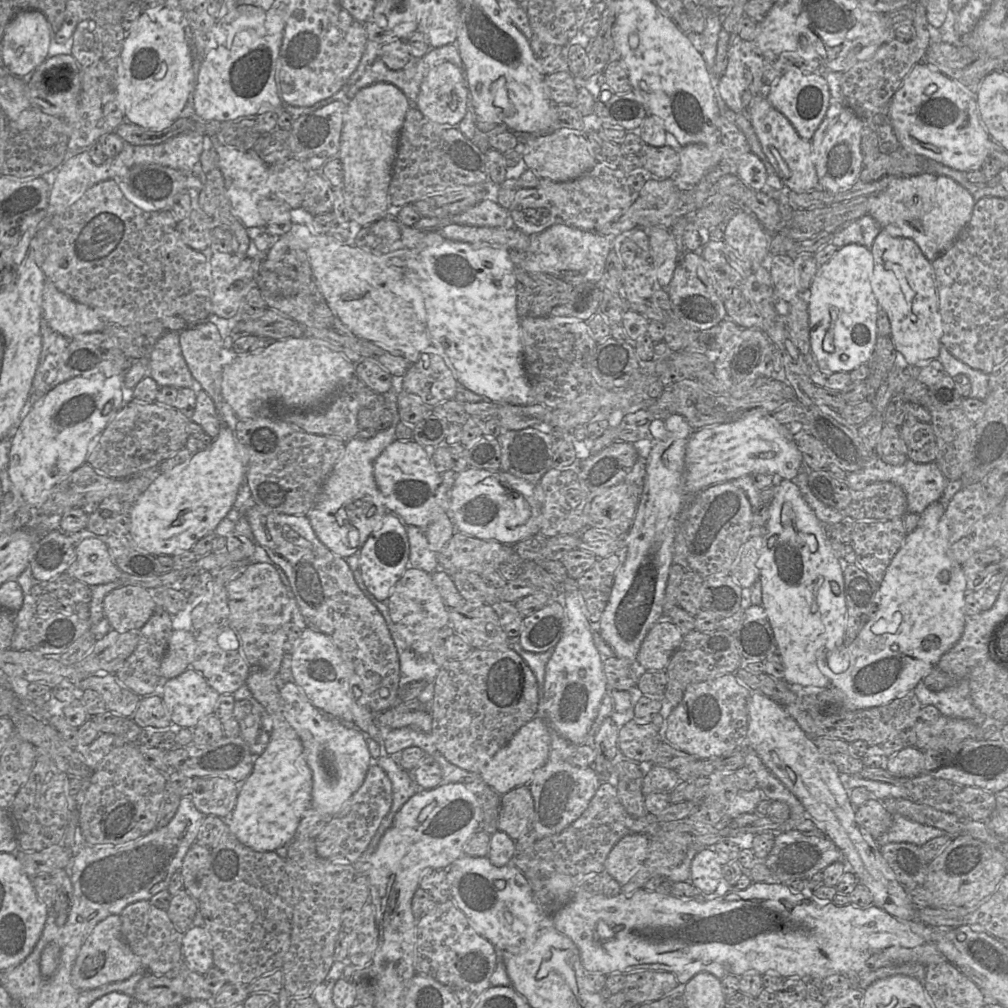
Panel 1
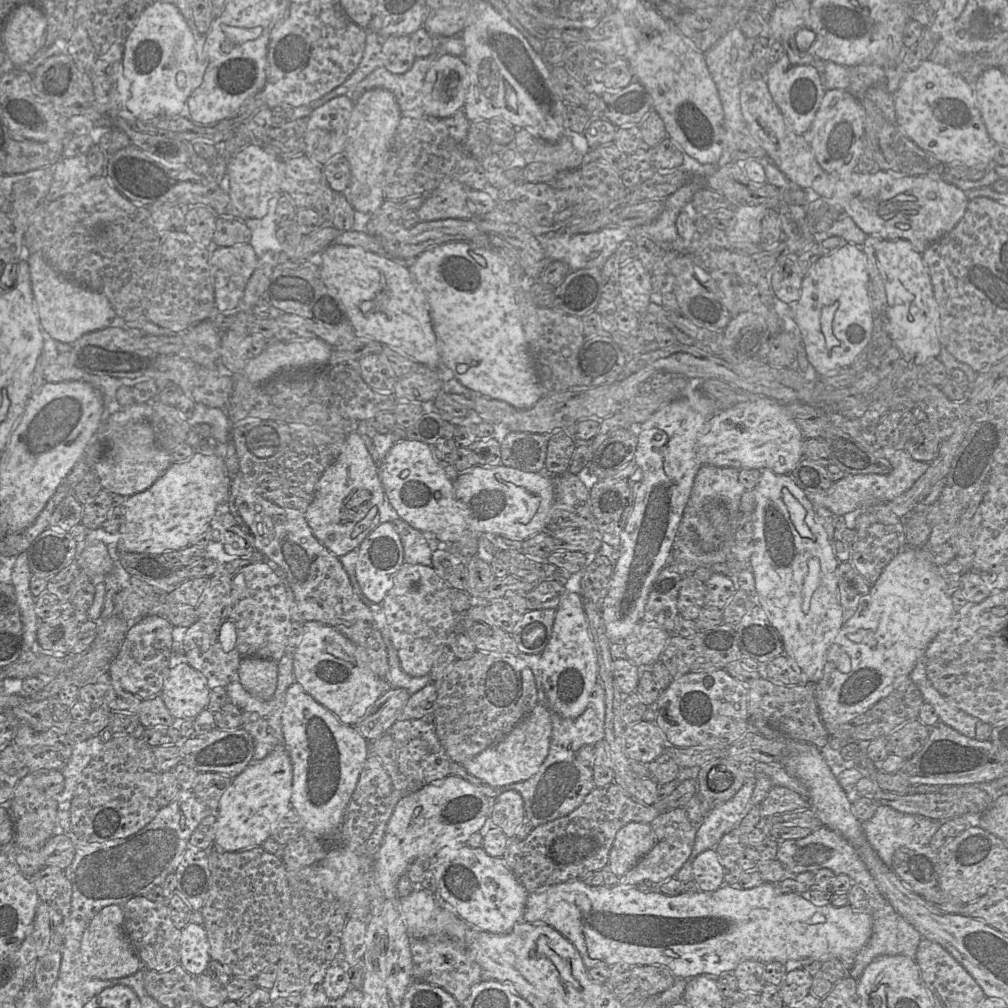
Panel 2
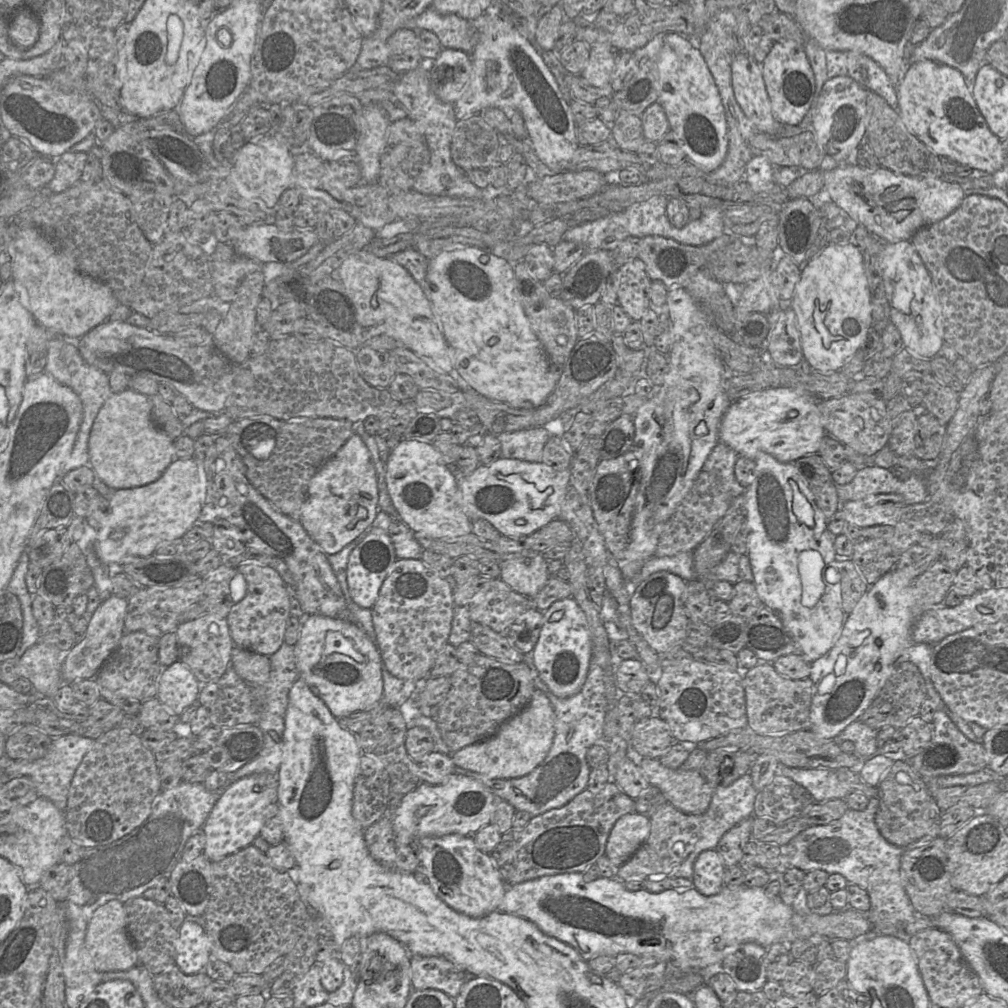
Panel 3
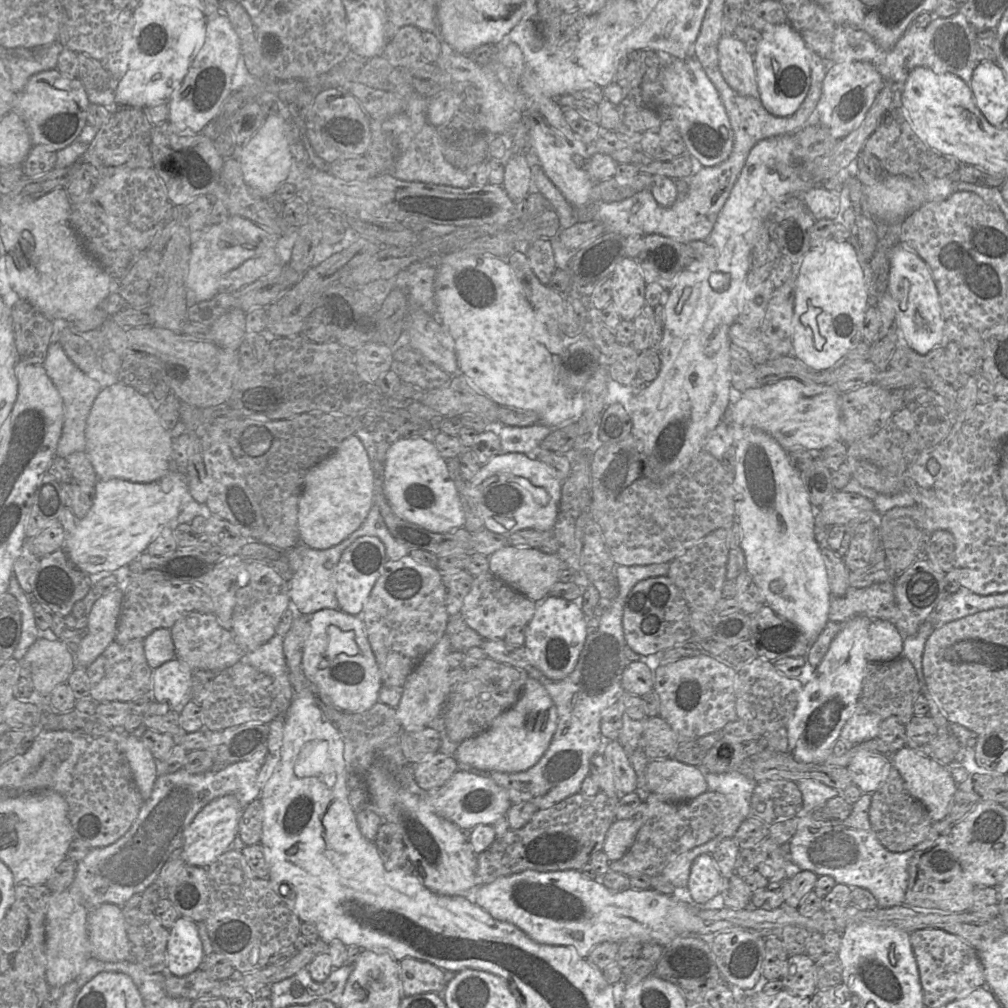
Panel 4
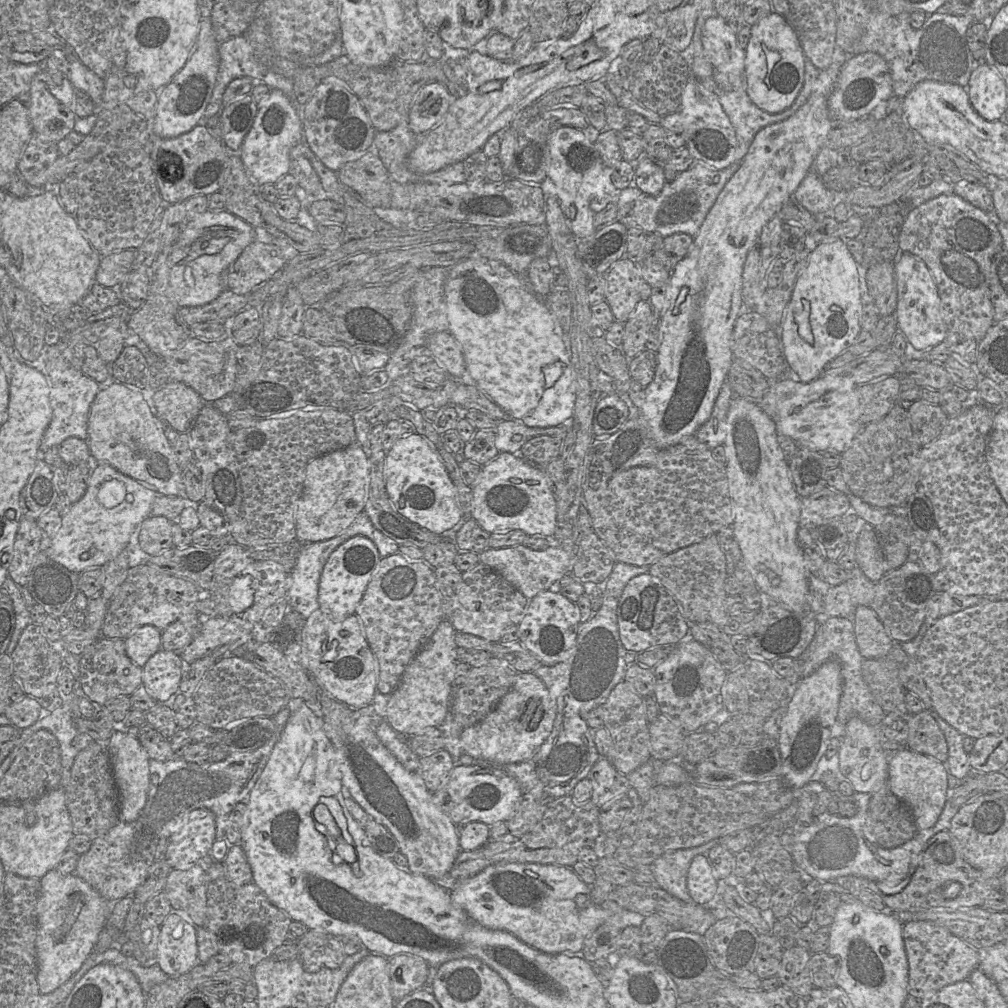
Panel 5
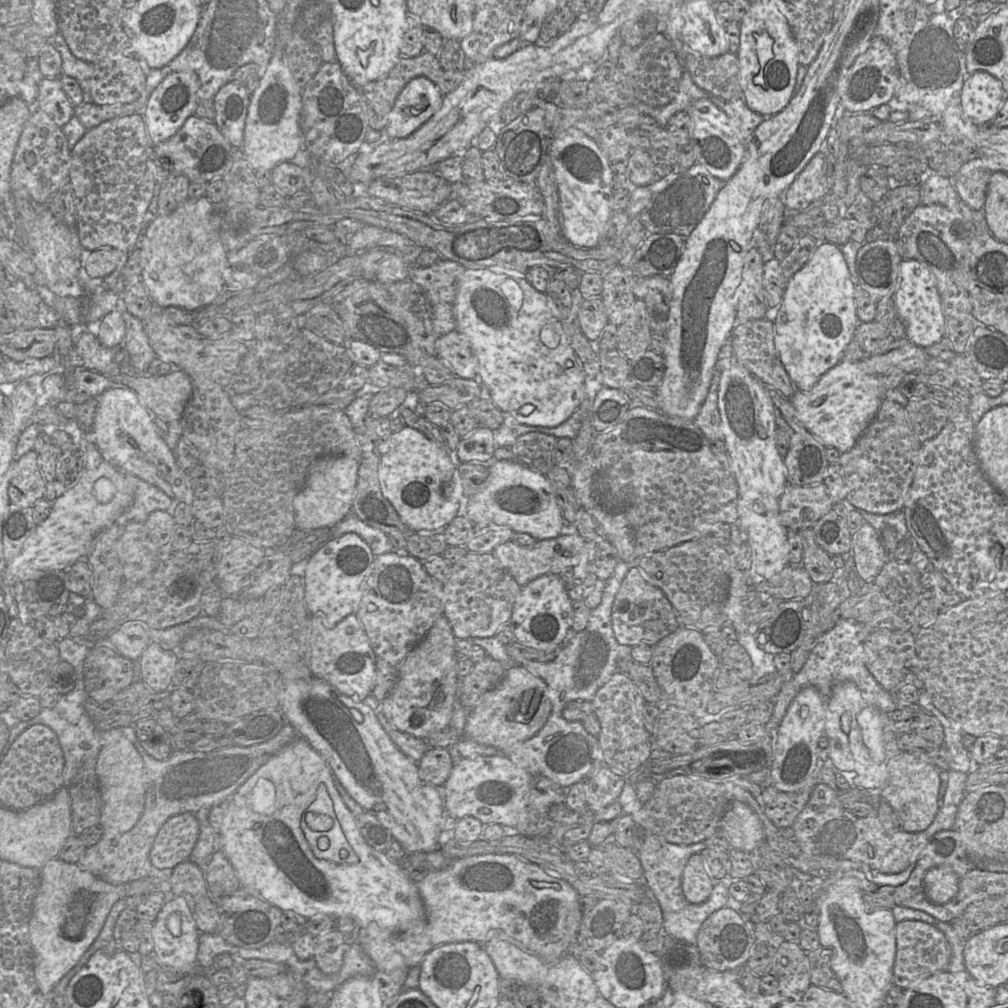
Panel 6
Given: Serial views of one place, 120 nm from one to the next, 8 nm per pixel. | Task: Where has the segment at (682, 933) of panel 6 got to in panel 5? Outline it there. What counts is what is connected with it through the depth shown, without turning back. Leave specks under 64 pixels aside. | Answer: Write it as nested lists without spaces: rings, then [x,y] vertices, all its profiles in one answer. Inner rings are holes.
[[[718,839],[697,847],[674,850],[661,855],[650,865],[659,887],[687,904],[695,903],[687,890],[690,863],[695,856],[705,855],[717,844]]]

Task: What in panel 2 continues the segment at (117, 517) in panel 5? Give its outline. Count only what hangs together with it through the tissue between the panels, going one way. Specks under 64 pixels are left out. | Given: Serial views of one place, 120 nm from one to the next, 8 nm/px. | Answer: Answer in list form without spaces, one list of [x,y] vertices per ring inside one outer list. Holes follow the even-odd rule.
[[[194,451],[192,456],[188,460],[183,462],[173,462],[148,489],[143,492],[129,496],[124,500],[123,506],[125,508],[125,521],[118,532],[118,534],[120,535],[118,551],[161,555],[165,551],[179,551],[192,545],[192,541],[198,538],[199,535],[204,533],[204,531],[211,526],[211,522],[214,519],[218,505],[222,503],[228,503],[230,482],[231,478],[228,474],[225,461],[218,454],[204,455],[197,451]]]

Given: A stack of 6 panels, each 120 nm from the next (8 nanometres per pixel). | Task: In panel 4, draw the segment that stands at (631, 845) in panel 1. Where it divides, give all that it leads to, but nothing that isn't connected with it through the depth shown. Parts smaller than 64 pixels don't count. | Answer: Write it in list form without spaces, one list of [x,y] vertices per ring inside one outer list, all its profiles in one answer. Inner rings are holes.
[[[633,818],[615,820],[606,832],[602,851],[610,862],[621,859],[632,845],[638,832]]]

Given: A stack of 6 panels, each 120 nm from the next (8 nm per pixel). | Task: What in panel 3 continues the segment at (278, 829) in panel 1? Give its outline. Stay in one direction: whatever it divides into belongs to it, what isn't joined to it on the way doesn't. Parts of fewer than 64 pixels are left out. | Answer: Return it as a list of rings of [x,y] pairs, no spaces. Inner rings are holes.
[[[234,647],[231,666],[238,676],[252,686],[265,684],[270,676],[271,663],[269,656]],[[252,774],[229,783],[220,792],[217,801],[201,828],[205,836],[203,854],[217,862],[228,855],[252,845],[260,835],[265,821],[265,809],[277,800],[277,778],[275,774]]]

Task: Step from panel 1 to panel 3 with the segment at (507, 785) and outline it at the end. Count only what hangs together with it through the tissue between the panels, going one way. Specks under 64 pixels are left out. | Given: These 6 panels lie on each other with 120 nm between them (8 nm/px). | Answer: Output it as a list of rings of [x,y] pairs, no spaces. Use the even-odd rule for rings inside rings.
[[[535,689],[526,707],[504,722],[495,735],[453,753],[456,767],[493,779],[518,778],[529,774],[547,756],[555,735],[553,706],[544,692]]]

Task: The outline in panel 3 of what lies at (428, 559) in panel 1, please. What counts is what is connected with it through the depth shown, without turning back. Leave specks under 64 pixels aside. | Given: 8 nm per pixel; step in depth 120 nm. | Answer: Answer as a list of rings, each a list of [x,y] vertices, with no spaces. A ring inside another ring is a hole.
[[[379,510],[370,528],[381,529],[390,537],[398,559],[421,559],[423,548],[414,532],[397,516]]]

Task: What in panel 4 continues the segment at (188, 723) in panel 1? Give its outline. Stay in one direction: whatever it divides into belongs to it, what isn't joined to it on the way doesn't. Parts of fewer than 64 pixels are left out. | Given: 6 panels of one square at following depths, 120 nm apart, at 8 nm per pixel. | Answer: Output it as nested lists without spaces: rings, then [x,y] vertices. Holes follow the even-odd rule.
[[[174,658],[152,670],[151,698],[179,709],[189,699],[192,687],[192,672],[178,658]]]

